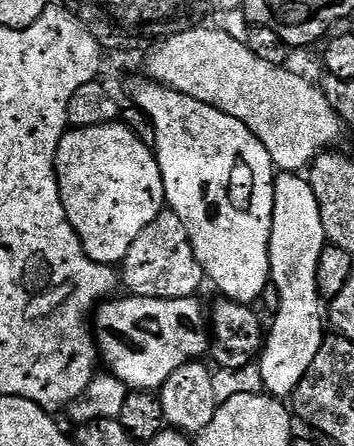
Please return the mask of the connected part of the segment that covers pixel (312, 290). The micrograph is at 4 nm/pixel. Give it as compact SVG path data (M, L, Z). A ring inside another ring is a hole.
M298 172L279 173L274 180L270 237L270 280L279 293L279 304L273 311L274 323L268 326L268 338L282 342L282 390L286 396L293 395L322 347L324 300L318 294L316 272L327 244L320 204L309 177Z

